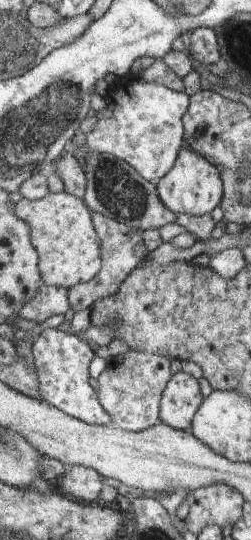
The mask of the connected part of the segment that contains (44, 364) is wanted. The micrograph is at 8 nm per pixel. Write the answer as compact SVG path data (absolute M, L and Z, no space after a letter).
M47 327L34 340L32 347L41 400L88 424L111 424L111 417L89 384L89 365L95 354L89 345L72 333Z

